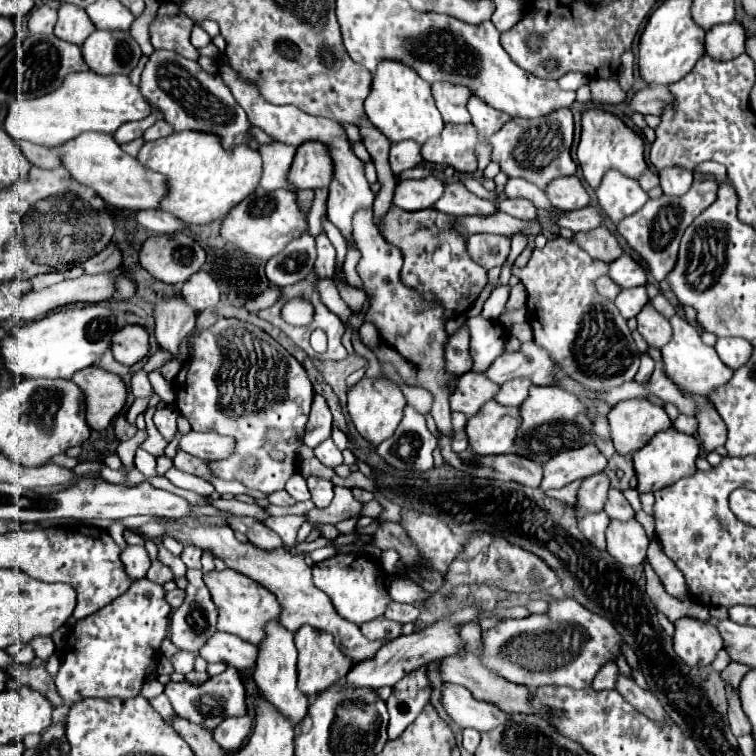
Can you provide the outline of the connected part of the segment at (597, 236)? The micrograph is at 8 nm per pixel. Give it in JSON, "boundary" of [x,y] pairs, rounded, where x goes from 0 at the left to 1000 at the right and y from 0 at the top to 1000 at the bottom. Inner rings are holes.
{"boundary":[[[792,299],[779,307],[763,307],[758,310],[755,317],[763,320],[763,325],[769,325],[782,341],[790,341],[803,349],[816,344],[824,336],[813,310],[808,310],[800,299]]]}

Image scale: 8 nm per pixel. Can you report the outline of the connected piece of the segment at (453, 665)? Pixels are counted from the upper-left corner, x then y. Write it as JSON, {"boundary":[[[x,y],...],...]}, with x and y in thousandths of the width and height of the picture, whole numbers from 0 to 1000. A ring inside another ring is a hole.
{"boundary":[[[615,865],[615,868],[591,868],[583,878],[583,897],[589,902],[602,902],[602,905],[610,905],[615,910],[620,910],[626,915],[628,923],[639,926],[639,929],[652,929],[660,939],[665,942],[684,942],[684,944],[708,944],[705,942],[705,934],[700,931],[700,910],[694,907],[687,907],[687,905],[679,905],[679,902],[671,902],[668,897],[657,894],[655,889],[644,886],[631,868],[626,865]]]}

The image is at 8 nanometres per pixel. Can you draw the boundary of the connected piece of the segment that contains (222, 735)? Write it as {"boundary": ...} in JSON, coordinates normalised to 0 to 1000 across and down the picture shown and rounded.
{"boundary":[[[308,947],[308,950],[298,950],[298,955],[292,955],[284,966],[282,966],[282,976],[287,979],[287,984],[292,984],[300,995],[316,992],[321,987],[321,981],[329,976],[335,966],[335,950],[332,947]]]}

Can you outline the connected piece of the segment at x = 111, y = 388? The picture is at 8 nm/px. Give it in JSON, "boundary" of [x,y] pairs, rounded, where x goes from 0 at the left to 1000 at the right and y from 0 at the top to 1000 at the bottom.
{"boundary":[[[118,484],[102,492],[94,503],[112,519],[115,561],[123,569],[136,571],[147,556],[165,542],[171,513],[157,495],[142,492],[131,484]]]}

